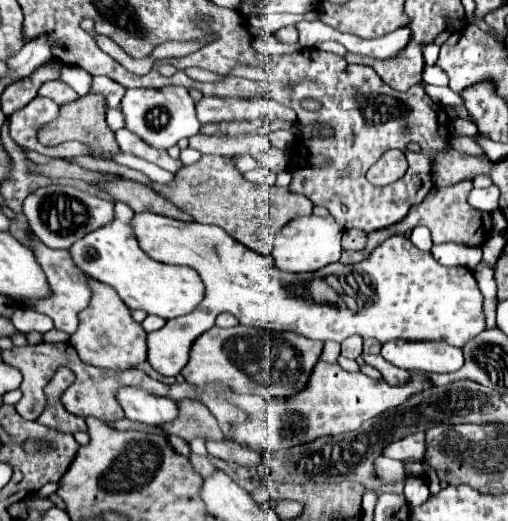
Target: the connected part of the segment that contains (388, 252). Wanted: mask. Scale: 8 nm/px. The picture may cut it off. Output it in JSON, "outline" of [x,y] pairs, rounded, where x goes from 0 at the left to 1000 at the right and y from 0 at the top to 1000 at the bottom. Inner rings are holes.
{"outline":[[[280,407],[264,411],[260,422],[264,449],[276,464],[276,476],[303,499],[327,503],[327,507],[366,507],[382,514],[402,549],[406,549],[406,568],[398,583],[366,603],[339,610],[323,622],[323,630],[295,637],[287,645],[287,664],[291,664],[291,695],[307,714],[319,722],[350,722],[354,710],[370,695],[370,672],[378,656],[406,633],[421,626],[421,614],[437,599],[461,603],[469,614],[476,614],[480,626],[512,630],[512,633],[543,633],[543,637],[583,637],[606,653],[630,653],[630,656],[665,656],[673,660],[689,645],[713,645],[717,653],[740,649],[744,656],[764,656],[764,653],[803,653],[803,656],[882,656],[882,660],[913,660],[929,653],[937,641],[953,633],[953,603],[949,603],[949,560],[929,530],[929,518],[909,514],[909,511],[870,511],[862,507],[846,484],[823,480],[799,449],[776,449],[764,461],[756,461],[744,476],[728,484],[728,491],[705,507],[646,507],[614,526],[567,526],[559,518],[543,518],[539,499],[531,491],[504,488],[500,480],[488,480],[480,468],[465,464],[445,449],[445,441],[433,441],[433,434],[413,434],[413,430],[394,430],[394,426],[358,426],[343,422],[331,415],[299,411],[299,407]],[[638,530],[661,530],[669,537],[669,549],[677,557],[677,576],[681,587],[650,587],[642,580],[622,583],[610,564],[606,572],[598,560],[606,560],[606,549],[618,534],[638,534]]]}

